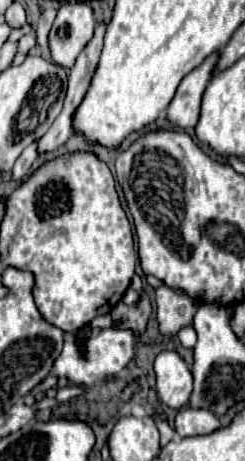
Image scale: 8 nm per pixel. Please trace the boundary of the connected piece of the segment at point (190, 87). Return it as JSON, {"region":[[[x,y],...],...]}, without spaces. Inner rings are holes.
{"region":[[[220,52],[208,56],[196,70],[182,78],[174,100],[168,106],[168,120],[180,128],[194,128],[200,116],[200,104],[206,90],[206,84],[212,80],[218,66]]]}

